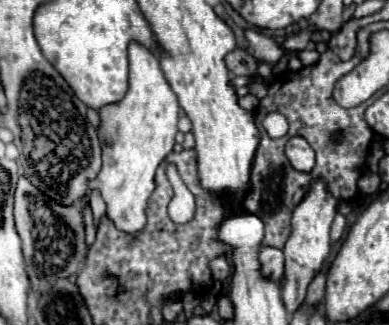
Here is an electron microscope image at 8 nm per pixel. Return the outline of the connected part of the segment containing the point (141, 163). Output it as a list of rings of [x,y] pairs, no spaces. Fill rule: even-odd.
[[[132,42],[128,48],[128,58],[130,88],[124,100],[98,110],[102,120],[98,130],[102,146],[102,170],[90,188],[102,194],[106,202],[106,216],[112,220],[112,224],[128,236],[138,236],[138,232],[142,232],[146,226],[146,208],[156,188],[156,170],[174,148],[180,106],[176,94],[164,78],[160,58],[154,52]]]

